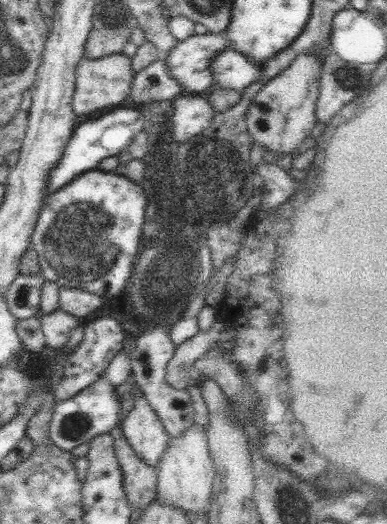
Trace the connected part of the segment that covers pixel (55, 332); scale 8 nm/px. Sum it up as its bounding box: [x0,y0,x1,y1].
[40,309,79,351]

